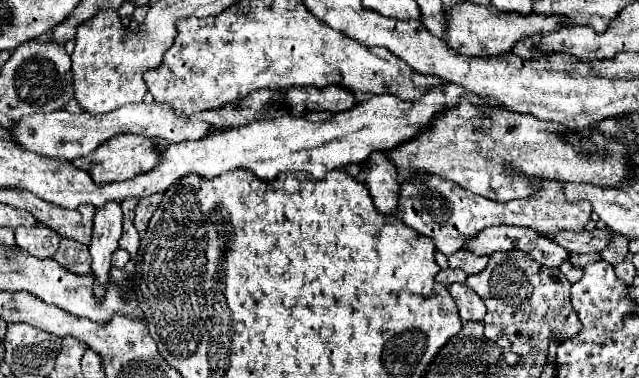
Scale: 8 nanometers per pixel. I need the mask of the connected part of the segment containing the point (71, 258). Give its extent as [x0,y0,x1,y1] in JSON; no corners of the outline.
[54,238,92,274]

